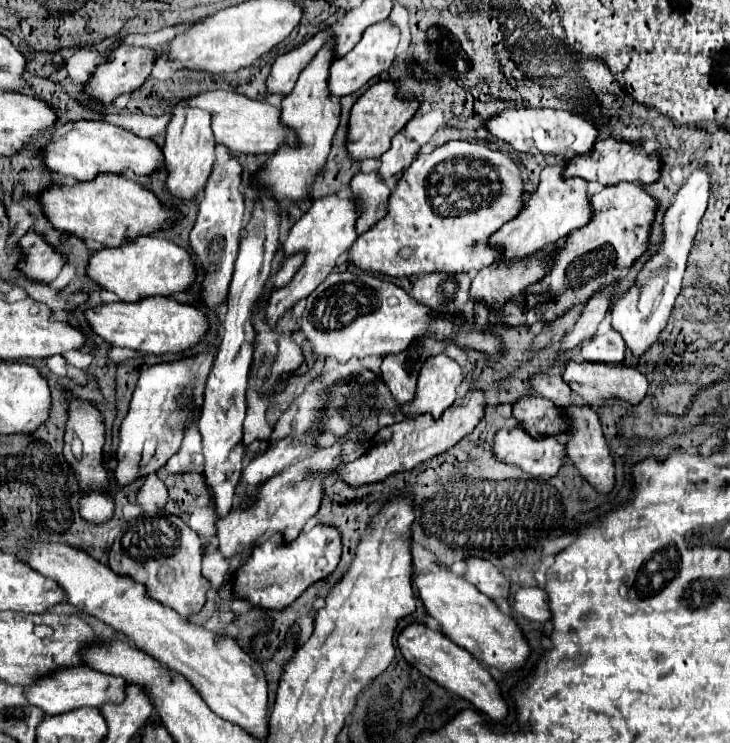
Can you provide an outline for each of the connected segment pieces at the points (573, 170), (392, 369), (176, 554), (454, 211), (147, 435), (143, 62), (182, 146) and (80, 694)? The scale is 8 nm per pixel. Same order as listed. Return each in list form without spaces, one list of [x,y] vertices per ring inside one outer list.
[[[614,138],[598,140],[592,152],[584,156],[576,156],[568,160],[568,168],[564,176],[580,176],[588,182],[600,182],[602,186],[614,186],[618,182],[638,182],[638,184],[652,184],[660,178],[662,172],[662,158],[658,154],[648,154],[642,144],[632,142],[616,142]]]
[[[422,338],[414,342],[408,350],[402,354],[390,354],[382,362],[382,378],[386,386],[390,388],[392,398],[396,400],[396,406],[410,404],[416,396],[416,376],[420,374],[420,368],[424,360],[432,354],[444,352],[444,342],[436,342],[432,338]]]
[[[174,514],[140,516],[130,520],[116,536],[110,548],[108,564],[116,574],[130,576],[132,580],[144,584],[152,600],[174,608],[182,616],[196,614],[206,604],[210,582],[200,572],[202,542],[198,534]]]
[[[448,142],[438,146],[434,152],[420,152],[412,166],[398,180],[396,190],[390,196],[388,216],[372,226],[366,234],[350,248],[350,262],[366,272],[376,272],[388,278],[396,276],[420,276],[430,272],[470,272],[482,270],[484,266],[502,258],[502,248],[490,246],[488,236],[500,230],[508,220],[516,218],[526,204],[524,180],[518,166],[508,154],[490,150],[484,144],[472,142]]]
[[[214,348],[194,358],[156,364],[142,372],[130,402],[128,416],[120,426],[120,446],[116,456],[118,466],[114,472],[118,486],[130,484],[136,478],[144,478],[156,472],[160,466],[166,464],[166,460],[172,454],[178,452],[188,420],[198,418],[198,406],[202,404],[202,392],[204,392],[212,362],[214,362]]]
[[[128,44],[116,46],[110,54],[112,56],[96,68],[94,78],[90,78],[84,88],[86,94],[106,104],[120,94],[138,90],[150,76],[150,70],[158,58],[158,52],[152,48]]]
[[[180,100],[174,106],[170,124],[166,128],[166,142],[164,142],[164,158],[166,158],[166,170],[168,170],[168,180],[166,180],[166,190],[172,196],[190,200],[198,198],[214,164],[214,148],[216,140],[210,128],[210,116],[204,110],[190,108],[186,100]]]
[[[86,666],[86,668],[64,668],[60,672],[54,672],[52,676],[44,676],[44,680],[38,680],[36,684],[26,688],[26,696],[30,704],[42,708],[48,716],[56,716],[84,706],[100,708],[104,704],[120,704],[124,702],[124,688],[126,682],[122,678]]]

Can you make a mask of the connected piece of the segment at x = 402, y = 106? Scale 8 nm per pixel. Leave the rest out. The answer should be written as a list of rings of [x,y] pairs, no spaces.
[[[392,80],[378,82],[370,86],[354,104],[350,112],[350,126],[348,126],[348,152],[354,160],[364,158],[380,158],[388,148],[394,134],[398,134],[416,114],[420,100],[408,100],[398,94],[398,84]]]

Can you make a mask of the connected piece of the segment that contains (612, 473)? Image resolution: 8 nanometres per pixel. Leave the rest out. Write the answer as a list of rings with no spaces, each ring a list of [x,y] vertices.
[[[566,408],[568,420],[570,420],[570,436],[568,436],[568,458],[574,462],[582,478],[600,494],[610,494],[614,482],[616,482],[616,470],[614,470],[614,458],[608,450],[608,444],[604,440],[600,420],[592,408]]]

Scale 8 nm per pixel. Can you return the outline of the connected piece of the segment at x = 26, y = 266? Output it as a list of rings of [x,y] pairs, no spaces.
[[[28,230],[22,238],[20,238],[20,248],[24,250],[24,258],[20,264],[20,270],[38,282],[52,282],[60,270],[64,268],[64,264],[68,262],[68,258],[54,246],[50,246],[38,232]]]

